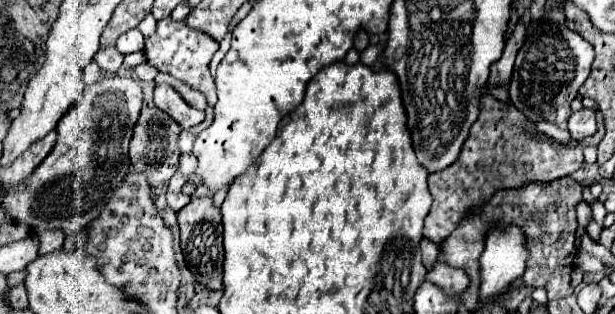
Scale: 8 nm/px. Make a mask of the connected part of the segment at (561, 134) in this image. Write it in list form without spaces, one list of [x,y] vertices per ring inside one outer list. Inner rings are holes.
[[[542,120],[535,125],[538,131],[545,133],[561,143],[568,144],[573,148],[578,145],[578,141],[571,139],[570,133],[567,129],[561,129],[554,124],[546,122],[545,120]]]

